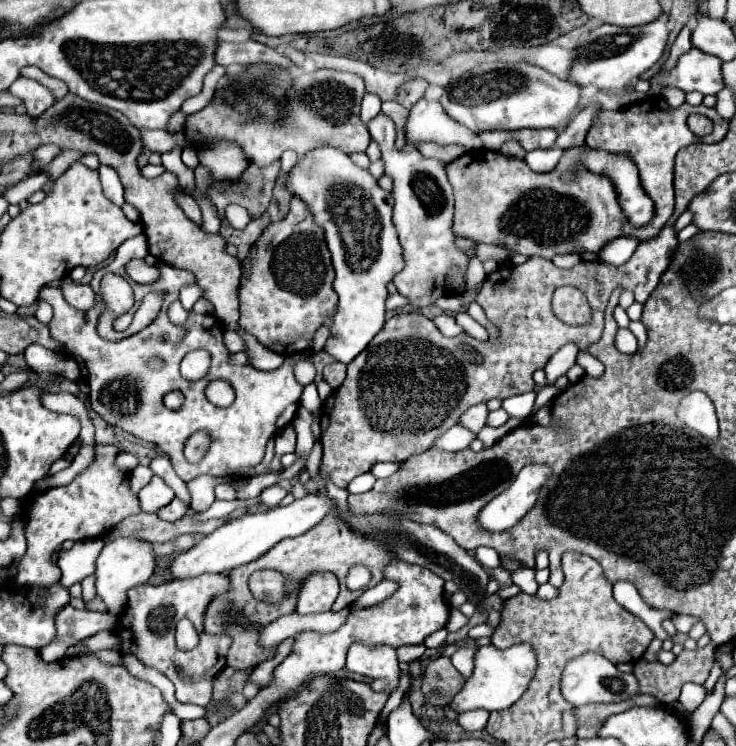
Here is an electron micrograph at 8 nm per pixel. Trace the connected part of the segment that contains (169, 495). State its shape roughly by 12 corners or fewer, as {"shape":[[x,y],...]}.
{"shape":[[159,476],[139,492],[141,510],[157,512],[175,498]]}

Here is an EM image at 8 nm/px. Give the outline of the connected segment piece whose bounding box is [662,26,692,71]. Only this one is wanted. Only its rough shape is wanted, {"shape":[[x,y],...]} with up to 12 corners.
{"shape":[[684,26],[671,46],[662,71],[669,71],[677,58],[692,48],[689,26]]}

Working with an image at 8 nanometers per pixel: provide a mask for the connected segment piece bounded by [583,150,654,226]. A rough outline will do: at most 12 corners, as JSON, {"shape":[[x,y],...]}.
{"shape":[[589,150],[583,166],[607,174],[629,223],[643,226],[654,204],[629,154]]}

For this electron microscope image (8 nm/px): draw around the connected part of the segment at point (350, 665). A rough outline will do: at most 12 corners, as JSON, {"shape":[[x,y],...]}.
{"shape":[[353,644],[347,670],[399,686],[399,662],[391,646]]}

